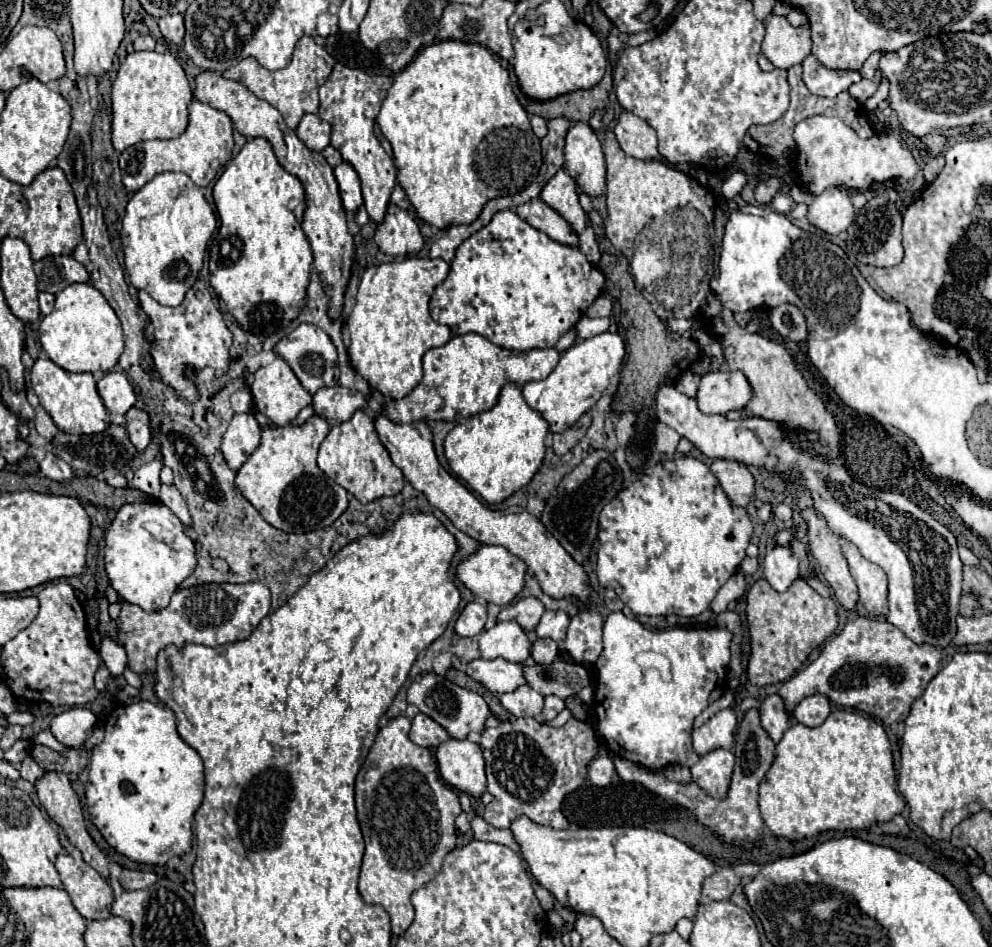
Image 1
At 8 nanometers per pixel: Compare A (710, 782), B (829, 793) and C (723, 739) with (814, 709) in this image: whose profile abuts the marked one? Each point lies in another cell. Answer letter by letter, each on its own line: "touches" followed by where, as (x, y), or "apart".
A: apart
B: touches (814, 726)
C: apart

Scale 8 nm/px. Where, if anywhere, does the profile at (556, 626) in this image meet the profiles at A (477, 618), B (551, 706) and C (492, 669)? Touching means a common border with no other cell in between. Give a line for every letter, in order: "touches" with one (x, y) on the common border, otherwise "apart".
A: apart
B: apart
C: apart

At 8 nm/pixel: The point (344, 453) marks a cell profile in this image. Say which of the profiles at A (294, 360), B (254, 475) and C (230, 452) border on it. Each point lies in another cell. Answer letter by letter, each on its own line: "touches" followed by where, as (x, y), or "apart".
A: apart
B: touches (325, 472)
C: apart

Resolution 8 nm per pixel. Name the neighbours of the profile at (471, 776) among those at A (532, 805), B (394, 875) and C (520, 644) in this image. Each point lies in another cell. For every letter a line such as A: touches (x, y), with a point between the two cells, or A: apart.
A: touches (484, 763)
B: touches (440, 774)
C: apart

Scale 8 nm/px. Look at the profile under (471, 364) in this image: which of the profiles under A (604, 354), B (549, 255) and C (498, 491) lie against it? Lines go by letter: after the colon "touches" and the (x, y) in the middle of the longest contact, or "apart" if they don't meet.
A: touches (546, 376)
B: touches (501, 346)
C: touches (495, 403)

